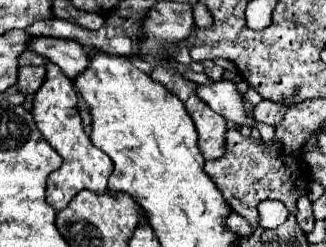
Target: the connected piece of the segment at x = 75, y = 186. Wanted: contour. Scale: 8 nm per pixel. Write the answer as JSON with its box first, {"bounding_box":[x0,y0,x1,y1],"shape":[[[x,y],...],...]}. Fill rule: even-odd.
{"bounding_box":[32,63,112,211],"shape":[[[54,63],[46,65],[46,77],[42,87],[34,95],[34,107],[32,107],[32,117],[42,133],[42,137],[60,153],[64,159],[62,167],[56,169],[54,173],[48,175],[48,185],[46,185],[46,201],[60,211],[70,203],[70,199],[82,191],[90,189],[96,193],[106,191],[108,175],[112,173],[112,159],[100,151],[90,137],[86,137],[86,131],[82,127],[82,119],[78,115],[78,93],[74,91],[72,81],[56,67]]]}

